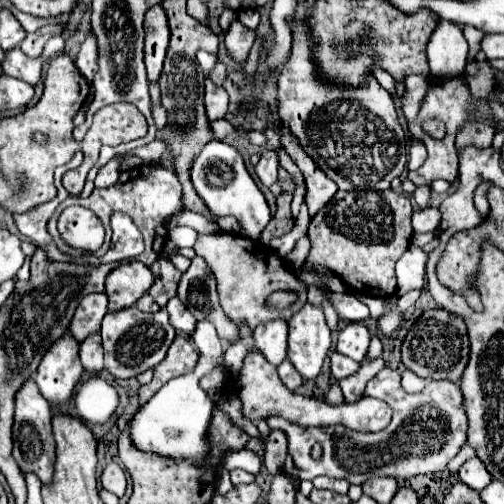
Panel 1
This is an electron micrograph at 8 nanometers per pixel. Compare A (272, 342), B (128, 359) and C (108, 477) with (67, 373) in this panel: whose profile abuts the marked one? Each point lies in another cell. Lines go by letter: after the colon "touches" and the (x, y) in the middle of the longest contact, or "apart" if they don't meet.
A: apart
B: apart
C: apart

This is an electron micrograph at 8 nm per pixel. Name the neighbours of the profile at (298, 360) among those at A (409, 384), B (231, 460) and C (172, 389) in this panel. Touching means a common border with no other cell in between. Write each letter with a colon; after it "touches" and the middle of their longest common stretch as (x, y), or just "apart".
A: apart
B: apart
C: apart

